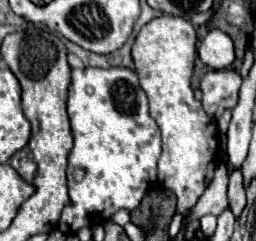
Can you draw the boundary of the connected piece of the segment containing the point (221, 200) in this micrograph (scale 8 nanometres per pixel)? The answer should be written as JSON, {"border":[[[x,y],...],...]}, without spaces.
{"border":[[[220,162],[216,166],[214,180],[206,188],[206,192],[198,198],[198,202],[188,210],[188,218],[190,220],[196,220],[196,218],[202,218],[204,214],[218,216],[224,208],[228,208],[226,188],[228,188],[228,172],[224,168],[224,162]]]}

